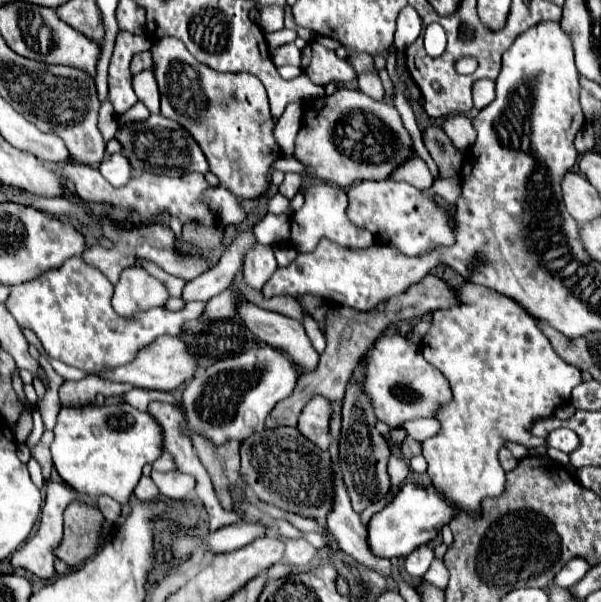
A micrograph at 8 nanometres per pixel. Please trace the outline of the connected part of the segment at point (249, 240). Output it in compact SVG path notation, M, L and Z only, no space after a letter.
M251 229L239 231L237 237L231 241L229 247L225 247L221 259L211 271L201 273L199 277L191 279L183 289L185 301L209 301L211 297L227 291L233 283L237 273L243 269L245 255L251 247L257 245L257 239Z

